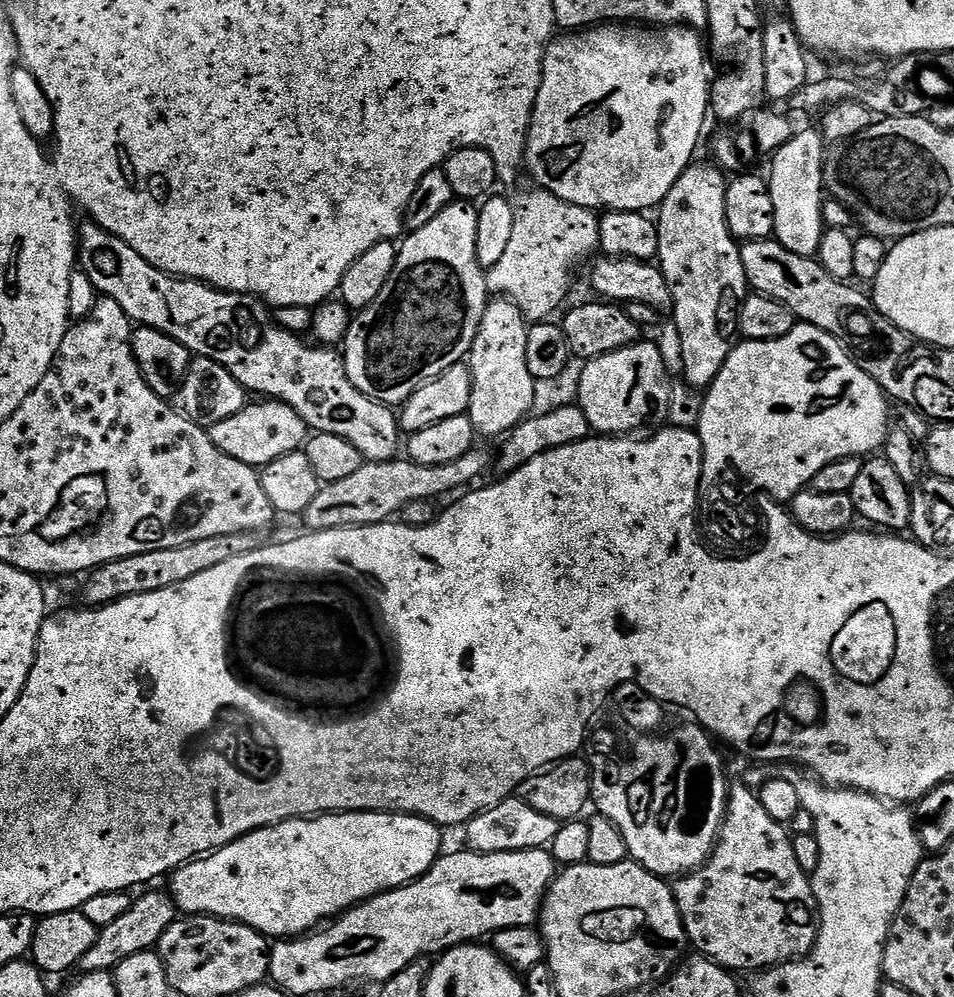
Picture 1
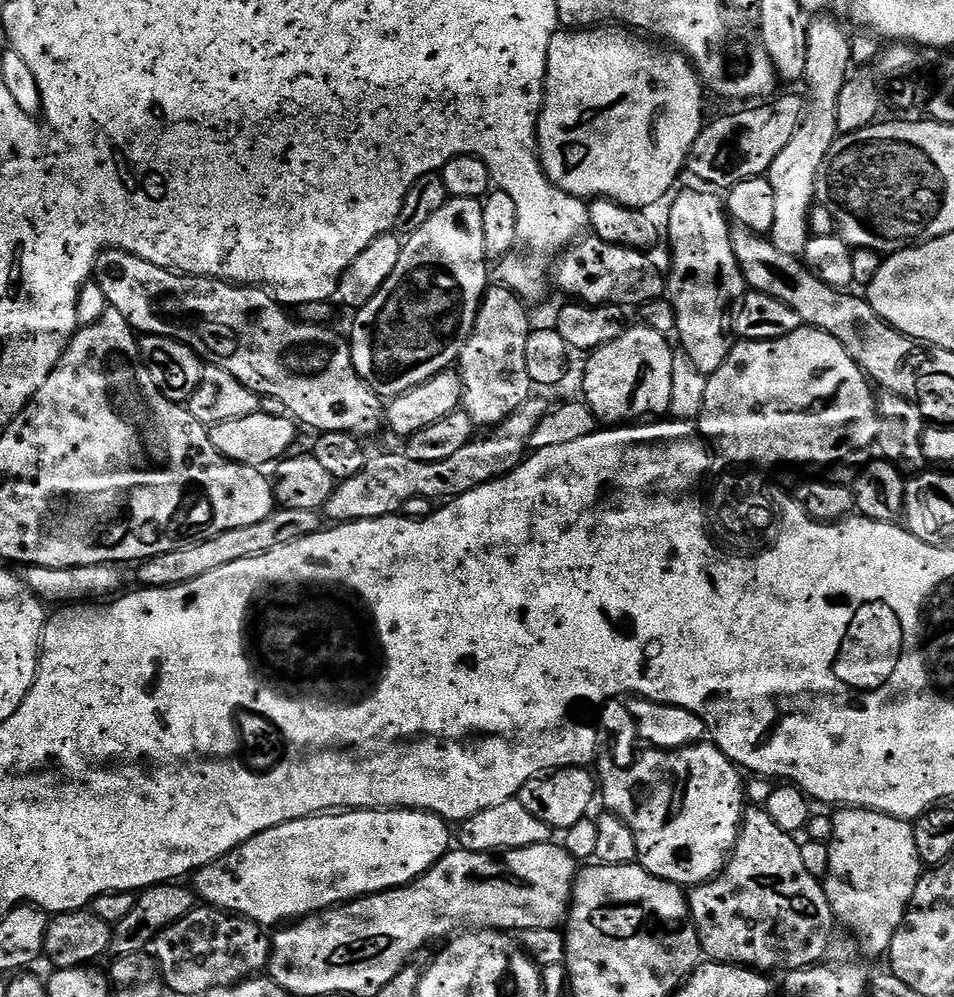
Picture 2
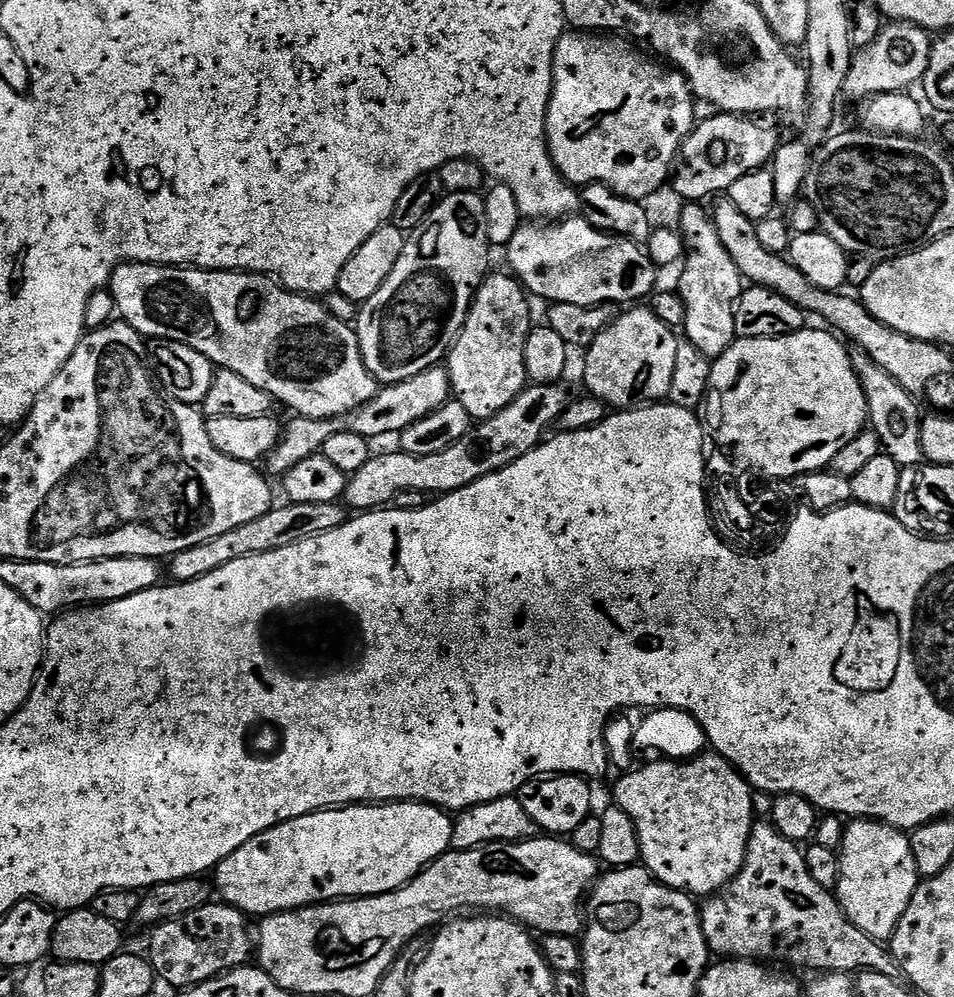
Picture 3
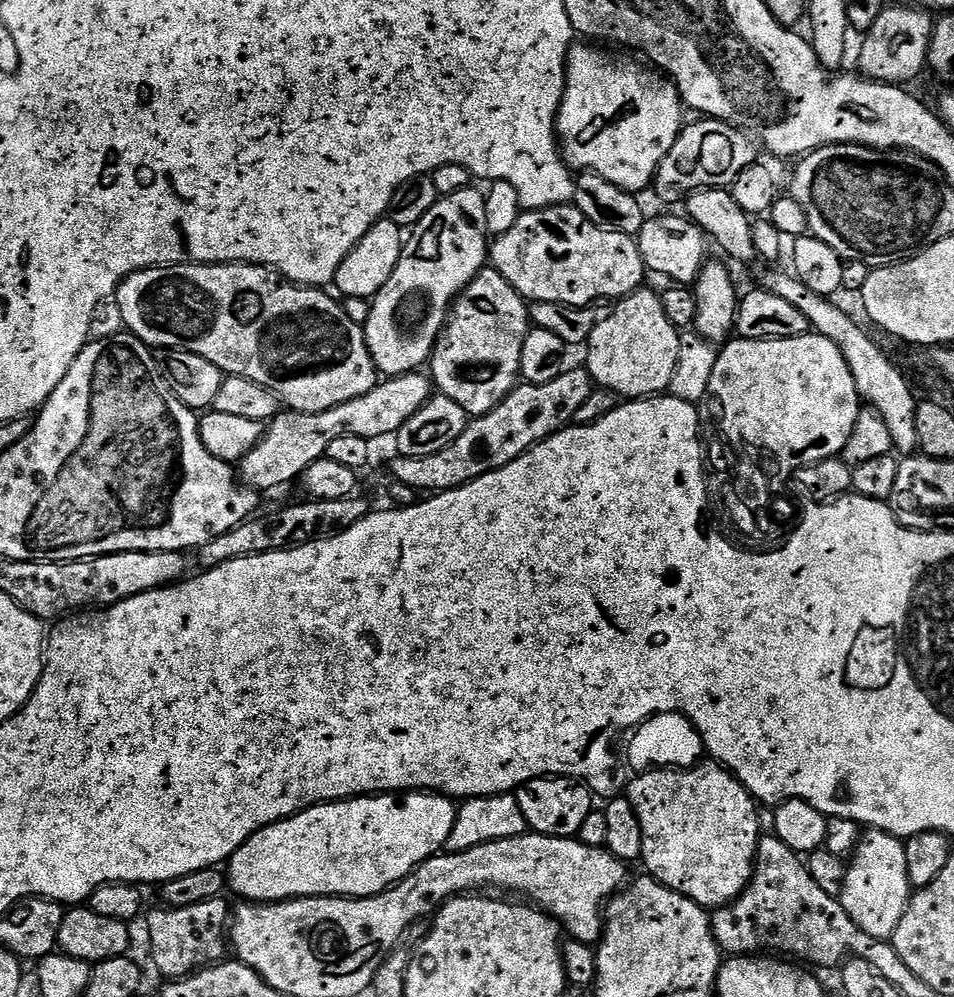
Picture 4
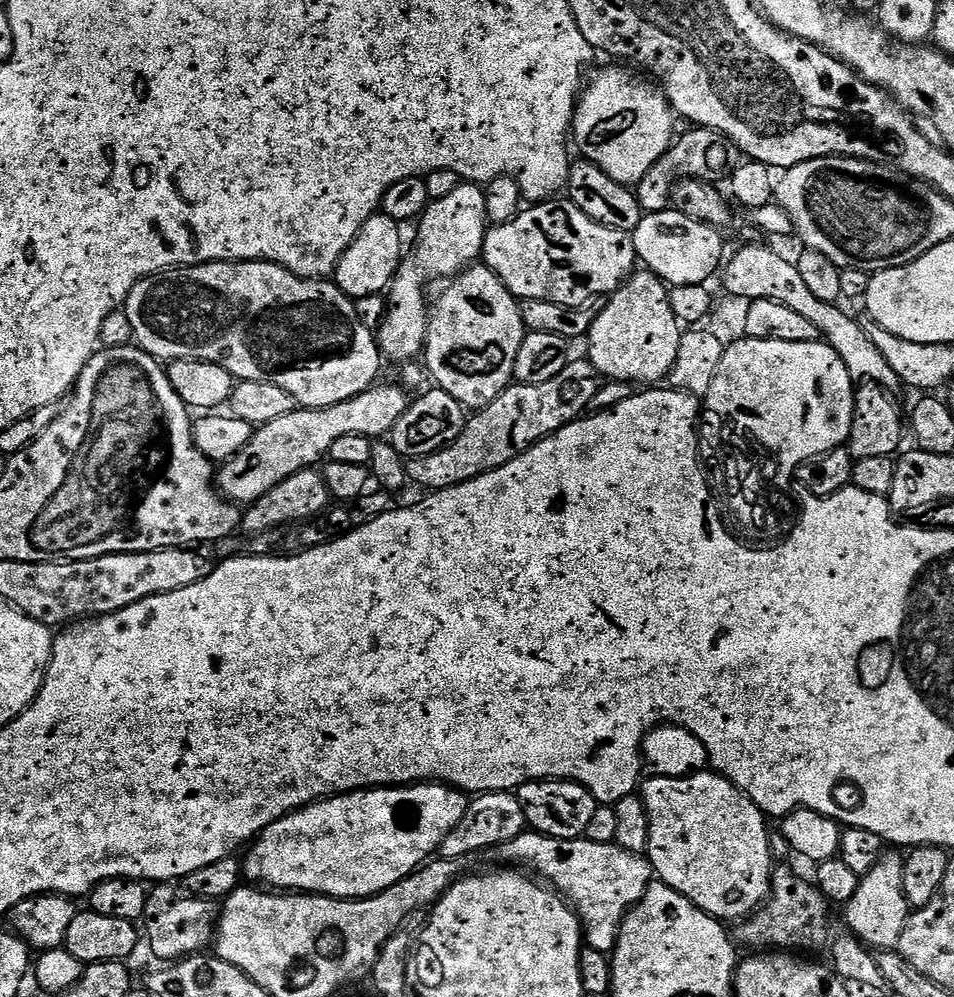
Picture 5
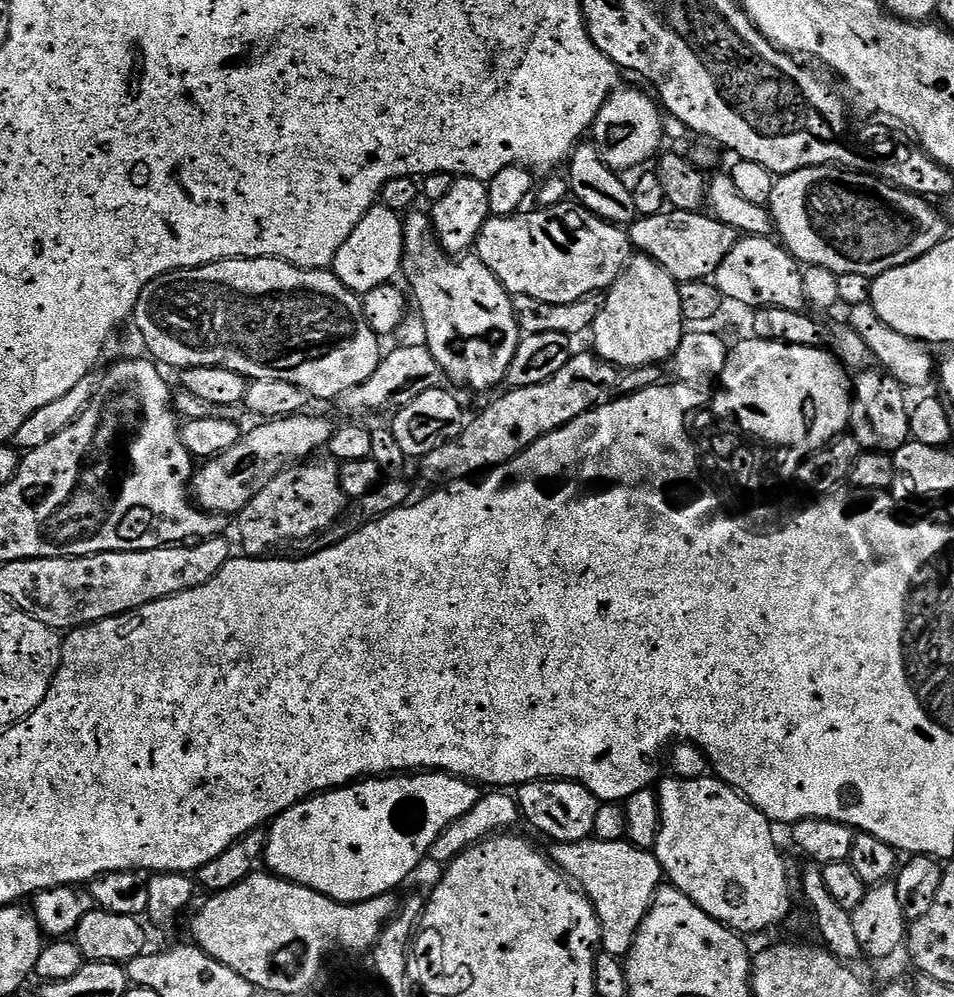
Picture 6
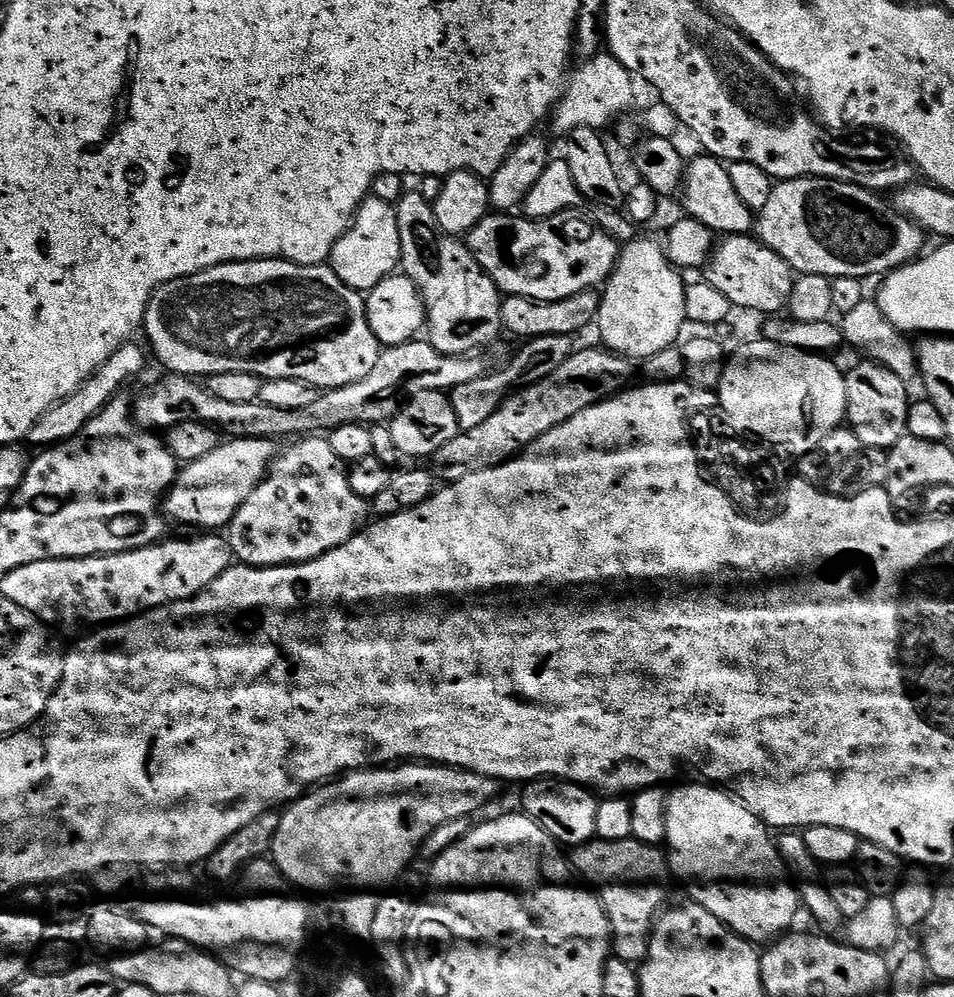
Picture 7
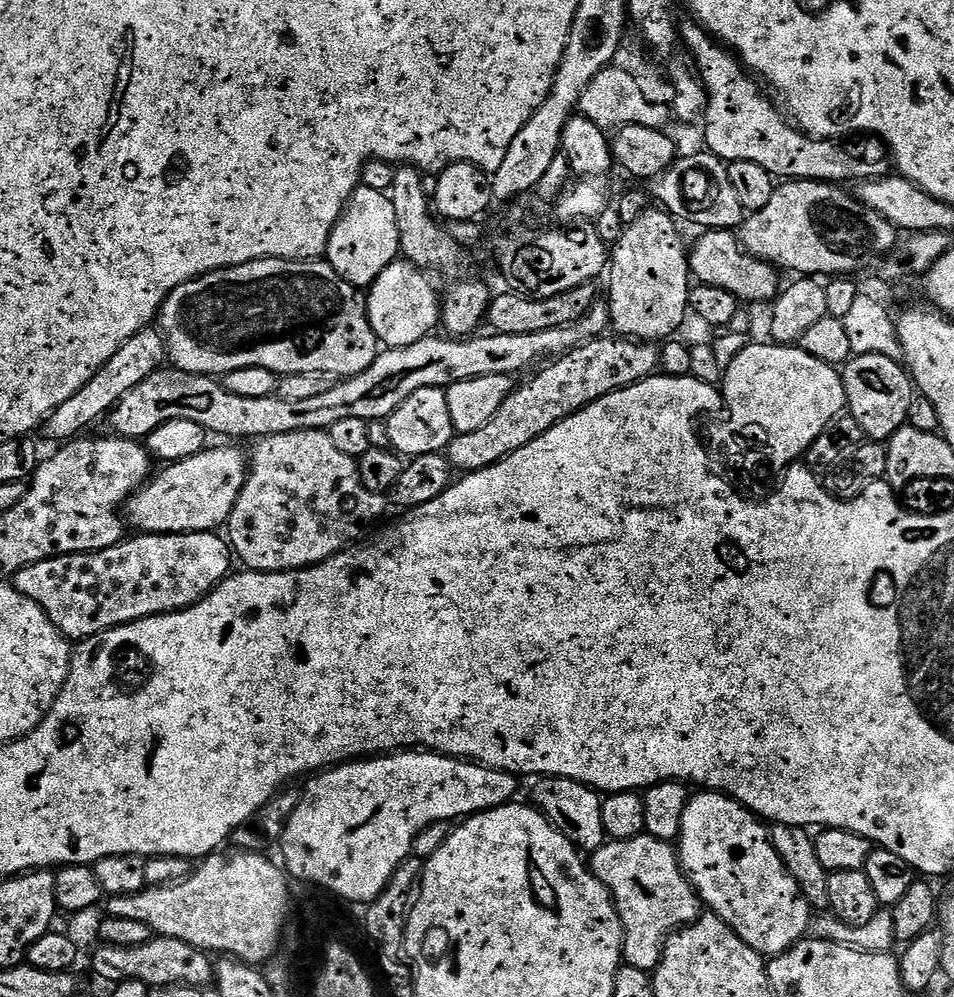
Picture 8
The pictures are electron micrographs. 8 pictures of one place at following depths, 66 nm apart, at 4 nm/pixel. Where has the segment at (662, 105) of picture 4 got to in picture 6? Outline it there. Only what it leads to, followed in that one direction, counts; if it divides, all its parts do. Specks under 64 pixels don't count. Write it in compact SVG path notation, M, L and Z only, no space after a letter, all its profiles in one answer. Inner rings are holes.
M621 86L609 96L602 110L598 110L590 129L590 140L600 151L600 157L609 168L636 168L661 151L660 140L662 141L664 136L664 121L657 101L649 96L636 88Z

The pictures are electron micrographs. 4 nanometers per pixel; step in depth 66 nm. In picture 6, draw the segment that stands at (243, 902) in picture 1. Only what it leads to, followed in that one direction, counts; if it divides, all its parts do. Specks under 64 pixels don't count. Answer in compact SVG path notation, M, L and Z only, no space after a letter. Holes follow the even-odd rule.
M421 771L419 774L389 774L383 778L365 778L355 784L347 784L344 788L334 788L330 792L322 792L319 796L312 796L309 800L304 800L296 804L290 810L286 810L281 816L271 821L267 829L268 845L264 850L263 863L271 875L279 876L281 880L291 880L293 884L301 884L307 888L312 888L315 892L330 897L331 900L338 900L341 904L360 904L364 900L372 900L376 896L387 896L396 888L423 860L431 853L434 842L446 826L450 826L474 802L478 802L482 795L481 789L475 783L462 780L459 776L450 776L447 772Z

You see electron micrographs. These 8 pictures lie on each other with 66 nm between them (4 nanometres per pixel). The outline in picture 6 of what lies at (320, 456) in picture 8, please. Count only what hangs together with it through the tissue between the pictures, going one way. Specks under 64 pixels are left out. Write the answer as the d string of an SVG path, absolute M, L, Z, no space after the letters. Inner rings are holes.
M313 458L287 468L264 485L256 497L240 511L240 544L248 551L245 553L249 557L263 557L267 548L276 548L291 540L311 541L345 515L346 497L340 485L337 461L331 458L320 459Z

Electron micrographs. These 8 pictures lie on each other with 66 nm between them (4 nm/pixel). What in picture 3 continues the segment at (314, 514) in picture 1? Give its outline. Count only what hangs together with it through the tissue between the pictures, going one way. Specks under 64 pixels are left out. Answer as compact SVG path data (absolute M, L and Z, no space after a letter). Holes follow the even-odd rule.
M564 382L555 384L532 384L520 393L506 410L494 414L489 420L481 420L469 428L468 434L454 446L442 450L442 454L415 456L399 450L385 456L373 455L362 466L362 470L348 476L348 486L344 489L343 503L349 509L361 512L375 512L391 505L396 495L403 491L425 494L443 494L462 490L522 458L534 450L549 435L548 427L555 425L560 415L567 410L574 399L573 389Z

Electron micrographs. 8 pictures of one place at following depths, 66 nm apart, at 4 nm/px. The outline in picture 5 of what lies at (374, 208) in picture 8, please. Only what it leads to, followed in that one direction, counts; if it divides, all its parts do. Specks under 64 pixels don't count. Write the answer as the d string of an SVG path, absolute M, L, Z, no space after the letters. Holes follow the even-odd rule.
M383 214L371 216L366 226L358 230L354 242L350 242L350 246L342 254L334 273L334 283L351 296L353 301L387 293L406 252L400 228L401 225L394 218Z

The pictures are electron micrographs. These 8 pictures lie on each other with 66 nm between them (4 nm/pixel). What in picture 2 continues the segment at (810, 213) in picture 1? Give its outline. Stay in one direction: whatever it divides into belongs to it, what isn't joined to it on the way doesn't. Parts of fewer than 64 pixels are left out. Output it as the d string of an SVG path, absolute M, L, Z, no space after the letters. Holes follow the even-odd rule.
M820 14L815 17L809 23L808 26L808 49L806 50L806 74L804 75L803 83L805 85L809 84L808 92L806 91L806 115L799 122L799 127L794 131L793 137L790 138L789 141L786 142L785 146L782 147L782 152L778 154L776 158L773 160L773 164L770 165L766 178L770 182L770 186L774 186L774 226L772 227L770 233L770 239L774 246L778 246L778 250L782 250L782 254L790 254L791 256L800 256L806 246L808 245L808 241L810 239L810 231L809 231L809 212L813 206L813 203L816 198L816 179L818 178L818 166L822 166L822 158L826 158L826 150L830 150L830 146L837 138L836 131L836 111L838 110L838 94L842 90L842 86L844 85L844 81L849 79L850 71L848 72L848 68L850 69L850 65L852 64L852 42L849 36L849 33L844 33L842 29L840 29L841 21L839 19L833 18L828 14Z

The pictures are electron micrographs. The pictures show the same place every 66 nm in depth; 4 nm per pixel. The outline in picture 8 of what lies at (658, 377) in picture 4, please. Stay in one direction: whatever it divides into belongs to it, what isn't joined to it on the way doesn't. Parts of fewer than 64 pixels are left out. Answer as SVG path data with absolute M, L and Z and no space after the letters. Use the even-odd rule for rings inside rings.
M648 206L633 224L627 225L616 243L610 248L610 271L608 276L608 297L606 303L612 319L611 327L617 328L621 337L637 342L663 342L672 338L682 323L682 318L690 310L689 249L684 248L680 237L681 225L667 211L656 206Z

